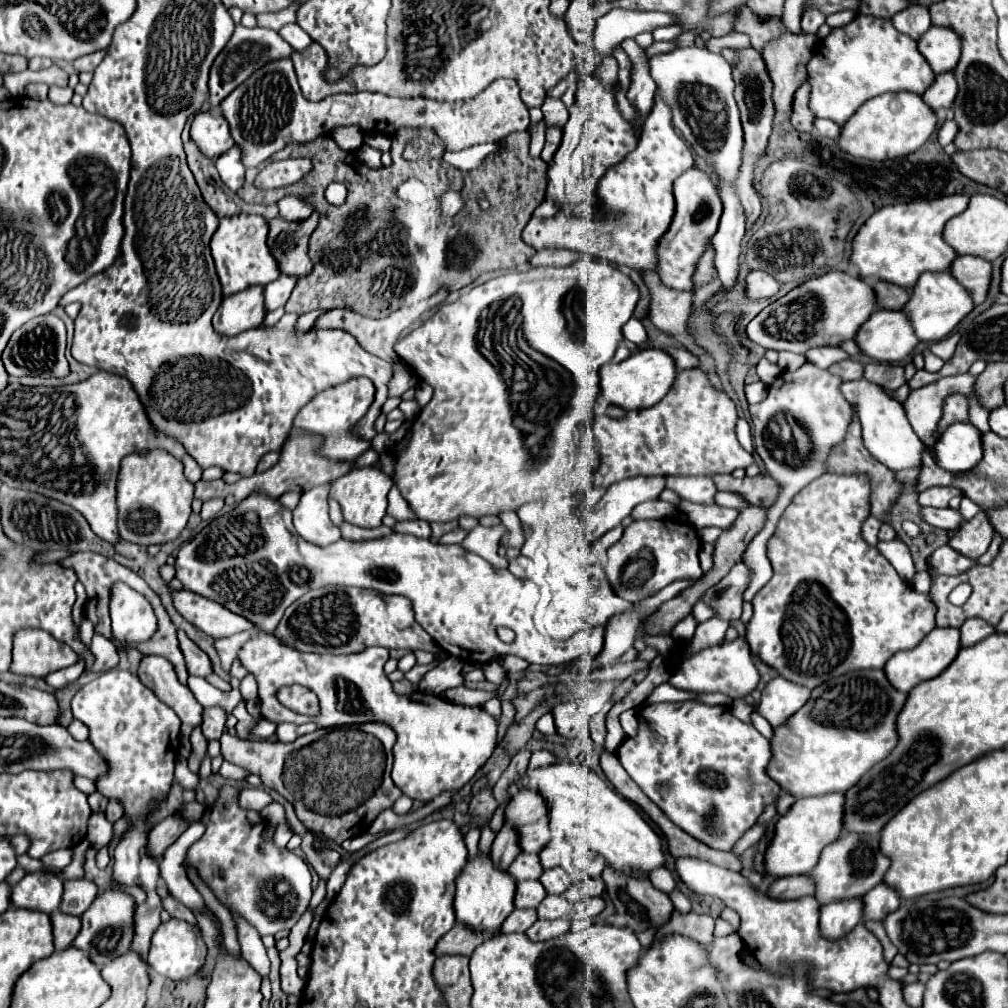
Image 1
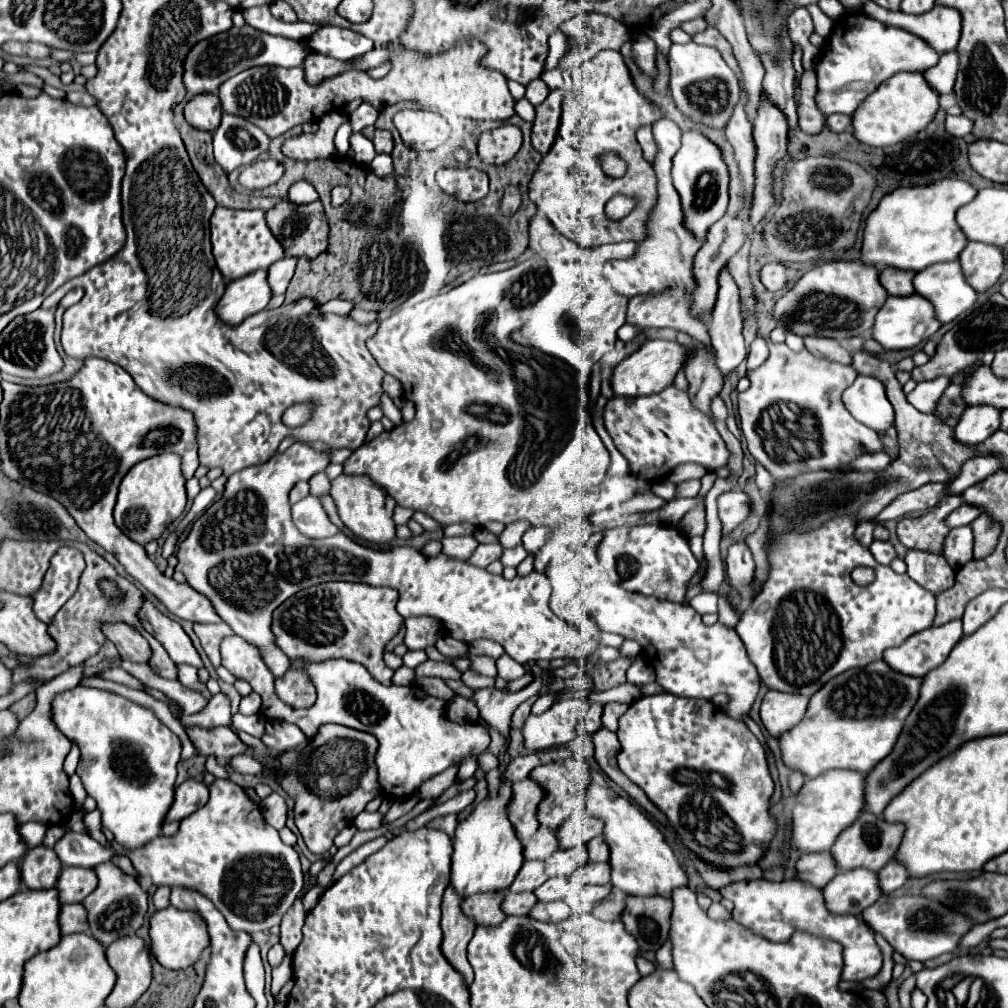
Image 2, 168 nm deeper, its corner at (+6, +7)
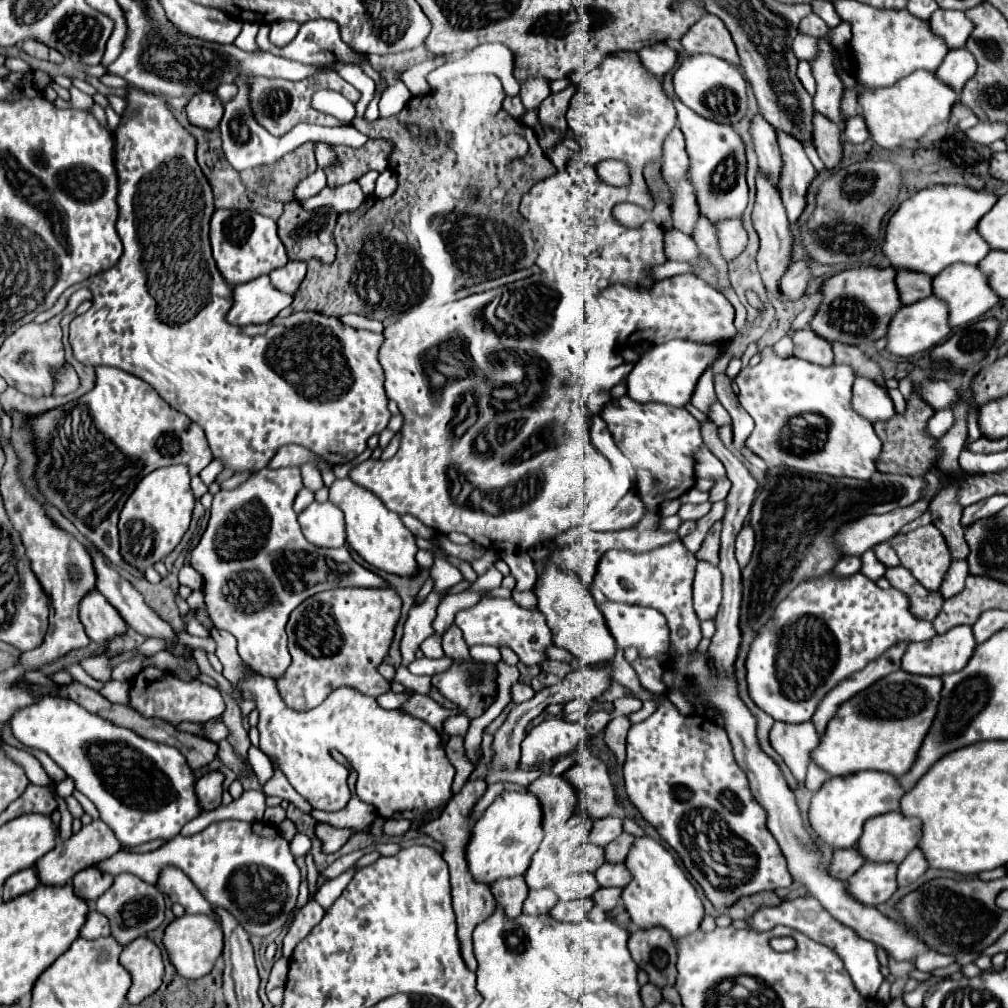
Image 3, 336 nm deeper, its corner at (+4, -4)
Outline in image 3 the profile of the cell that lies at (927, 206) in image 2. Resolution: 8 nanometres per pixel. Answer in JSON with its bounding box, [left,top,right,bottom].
[882,187,998,275]

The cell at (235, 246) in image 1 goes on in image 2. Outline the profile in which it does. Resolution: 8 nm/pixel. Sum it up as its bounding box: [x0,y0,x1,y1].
[210,206,286,280]

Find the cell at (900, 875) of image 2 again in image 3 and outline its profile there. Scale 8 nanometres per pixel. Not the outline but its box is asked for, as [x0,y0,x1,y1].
[896,849,928,887]

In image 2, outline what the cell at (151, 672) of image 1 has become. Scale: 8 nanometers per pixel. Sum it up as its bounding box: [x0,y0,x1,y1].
[102,622,152,662]

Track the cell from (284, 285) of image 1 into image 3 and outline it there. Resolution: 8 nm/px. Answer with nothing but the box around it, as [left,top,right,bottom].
[270,261,306,295]

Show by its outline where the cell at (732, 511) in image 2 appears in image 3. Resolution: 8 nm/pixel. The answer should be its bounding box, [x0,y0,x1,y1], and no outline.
[696,521,722,565]

